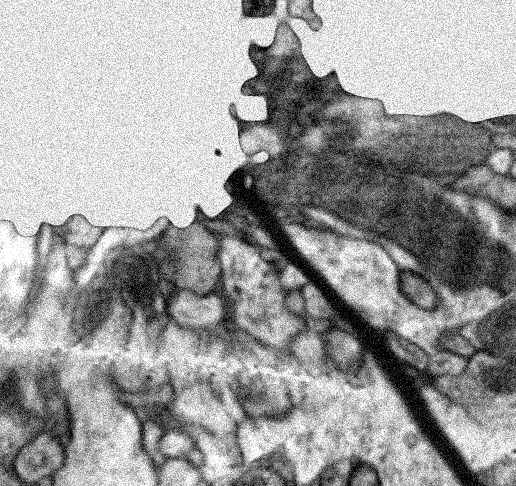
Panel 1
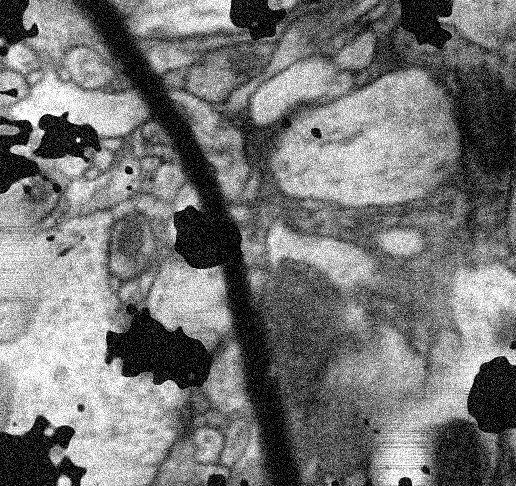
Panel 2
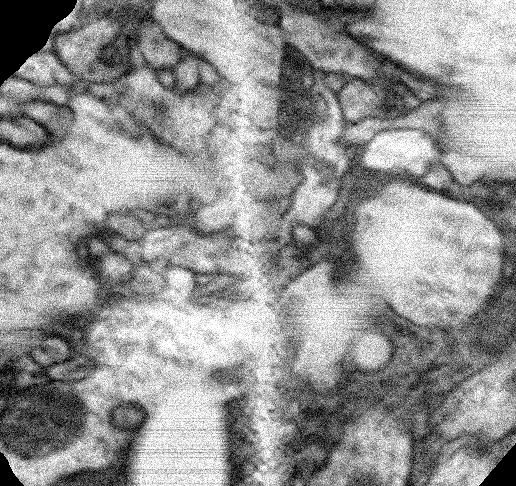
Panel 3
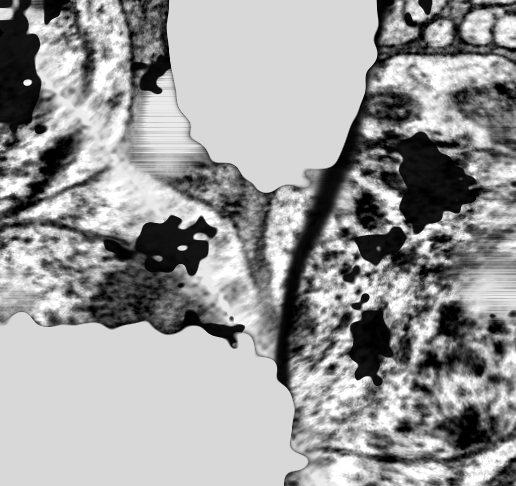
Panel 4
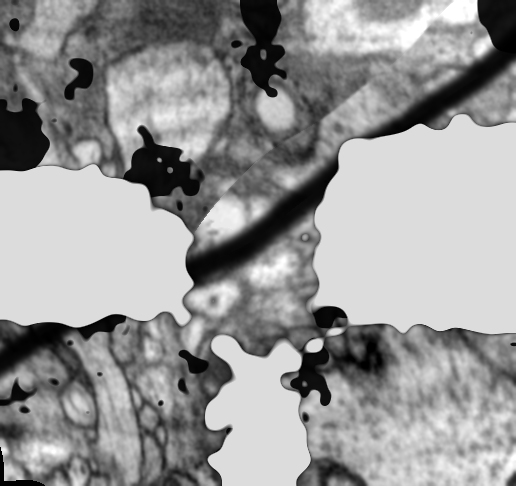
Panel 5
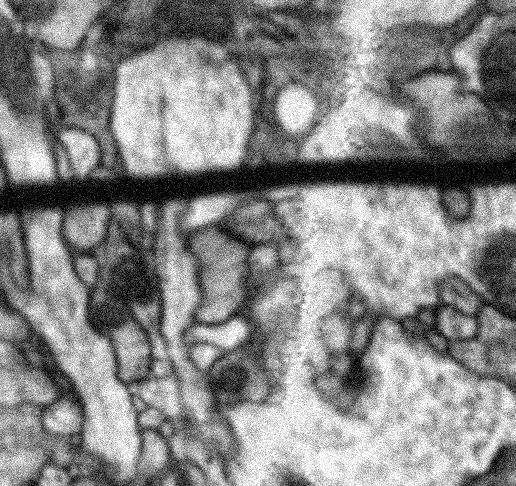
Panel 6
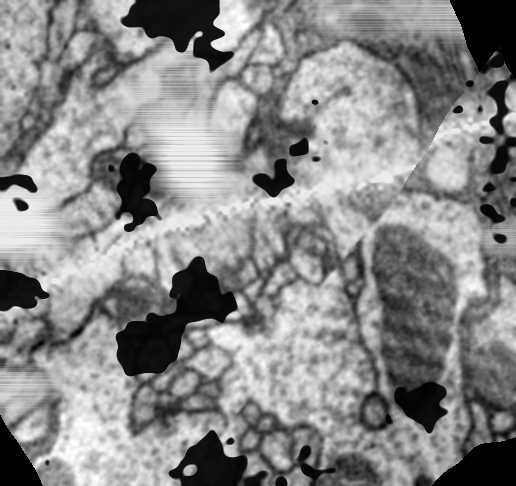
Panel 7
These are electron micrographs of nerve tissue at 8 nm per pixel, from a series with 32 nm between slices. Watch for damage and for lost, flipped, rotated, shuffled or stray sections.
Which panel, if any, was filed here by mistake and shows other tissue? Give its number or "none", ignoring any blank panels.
4

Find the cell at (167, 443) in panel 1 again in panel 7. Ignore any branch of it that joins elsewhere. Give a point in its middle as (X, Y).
(19, 264)

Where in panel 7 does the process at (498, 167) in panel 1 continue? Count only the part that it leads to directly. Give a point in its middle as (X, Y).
(501, 422)

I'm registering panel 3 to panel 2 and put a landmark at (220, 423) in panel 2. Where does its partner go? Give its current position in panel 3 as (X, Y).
(77, 347)

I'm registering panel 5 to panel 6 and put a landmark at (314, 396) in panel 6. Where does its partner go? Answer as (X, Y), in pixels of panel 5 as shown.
(343, 383)

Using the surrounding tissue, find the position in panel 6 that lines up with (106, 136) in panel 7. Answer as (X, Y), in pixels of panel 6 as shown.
(74, 299)

